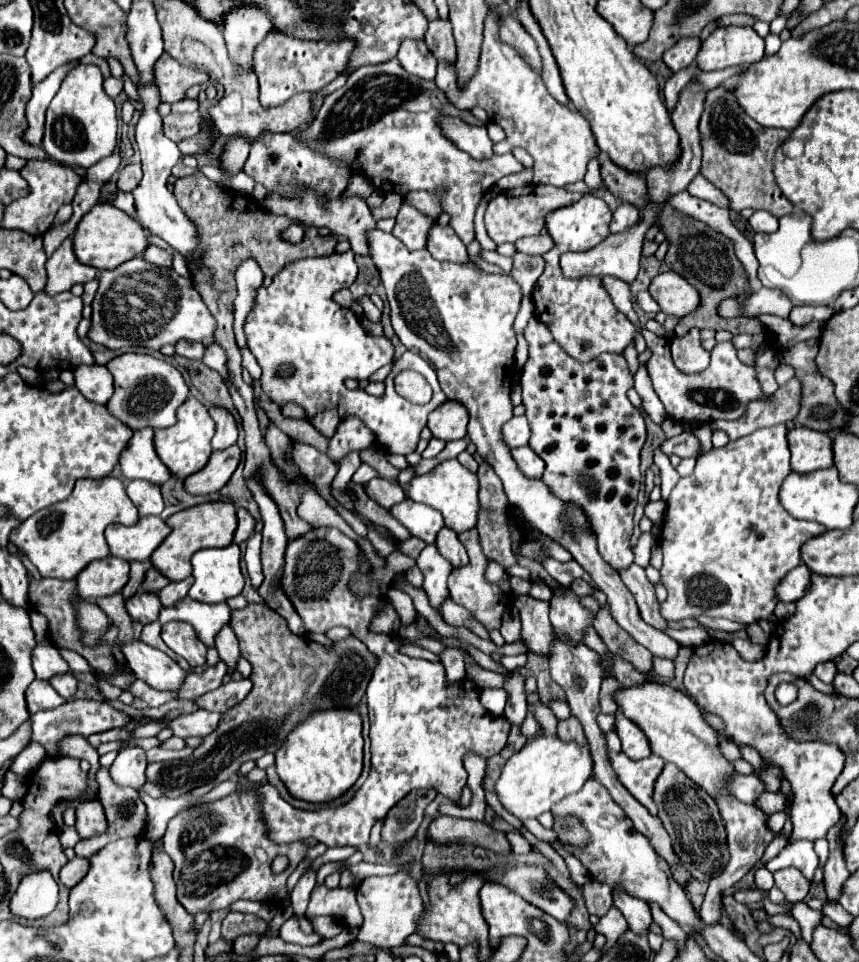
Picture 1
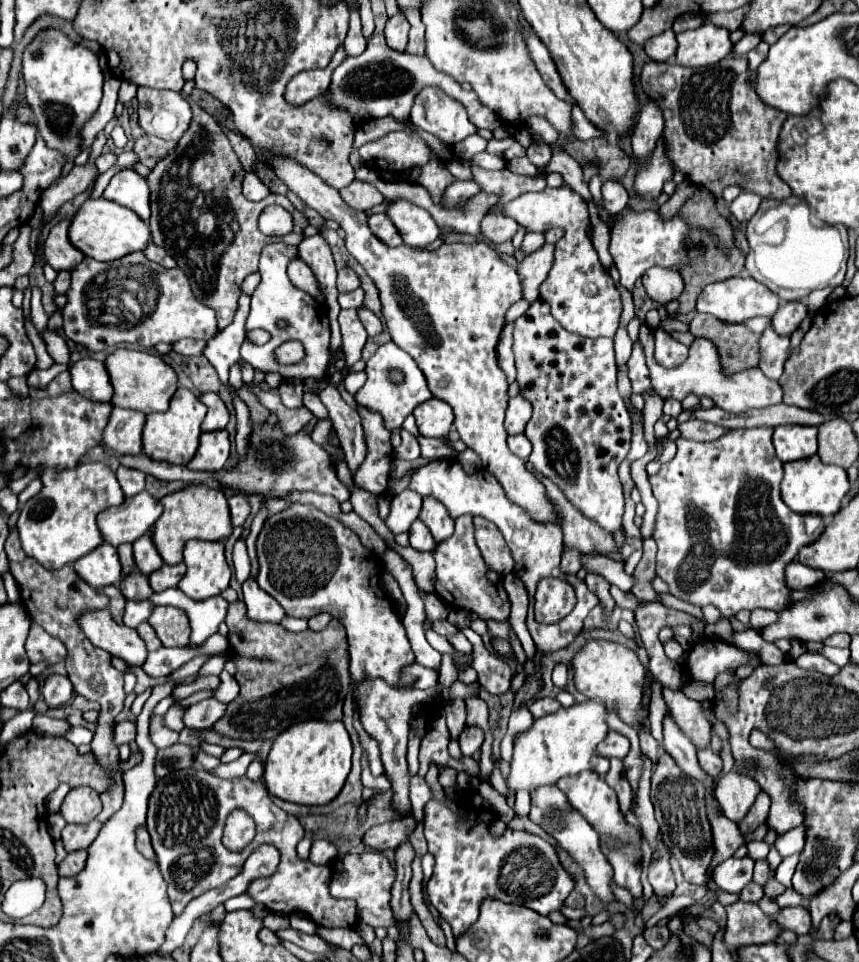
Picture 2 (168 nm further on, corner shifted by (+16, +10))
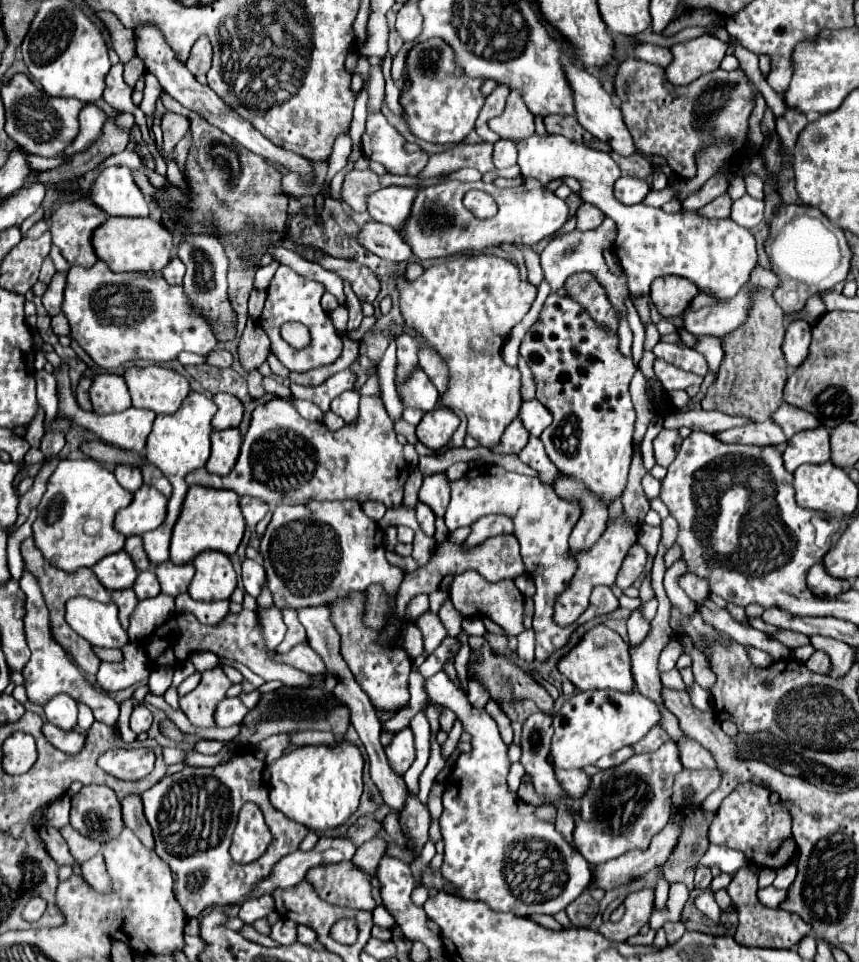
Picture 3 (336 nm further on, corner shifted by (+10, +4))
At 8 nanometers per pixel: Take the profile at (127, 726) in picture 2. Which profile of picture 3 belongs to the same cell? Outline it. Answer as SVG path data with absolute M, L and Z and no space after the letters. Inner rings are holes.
M144 705L136 707L136 709L132 711L132 717L130 717L130 729L132 729L136 735L140 735L140 733L148 731L150 725L152 725L152 713L150 713Z

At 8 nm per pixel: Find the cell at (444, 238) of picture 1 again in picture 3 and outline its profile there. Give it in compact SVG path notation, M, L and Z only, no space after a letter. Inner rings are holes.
M392 185L380 189L368 197L368 213L374 221L386 223L394 227L398 233L402 233L404 223L410 217L410 205L414 203L418 191L422 189L424 189L422 185L414 185L414 187Z

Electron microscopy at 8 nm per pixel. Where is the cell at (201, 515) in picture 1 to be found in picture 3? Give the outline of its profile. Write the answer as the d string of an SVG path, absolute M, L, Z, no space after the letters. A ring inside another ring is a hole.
M192 485L182 503L180 517L172 529L170 561L172 563L194 561L194 557L206 549L216 549L226 555L232 555L238 549L242 535L244 535L244 517L238 507L238 495L234 491Z

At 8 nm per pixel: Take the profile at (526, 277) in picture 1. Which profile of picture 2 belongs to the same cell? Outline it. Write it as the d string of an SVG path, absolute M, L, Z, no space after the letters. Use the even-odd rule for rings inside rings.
M528 231L528 233L524 235L522 249L526 251L526 255L530 255L532 251L536 251L540 245L544 245L544 233L532 233L532 231Z

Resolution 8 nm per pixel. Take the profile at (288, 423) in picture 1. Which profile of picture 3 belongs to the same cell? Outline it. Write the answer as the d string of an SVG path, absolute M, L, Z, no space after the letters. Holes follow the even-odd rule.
M248 319L246 329L240 337L238 343L238 361L246 371L258 369L262 363L266 363L270 353L270 339L268 335L260 329L258 321Z

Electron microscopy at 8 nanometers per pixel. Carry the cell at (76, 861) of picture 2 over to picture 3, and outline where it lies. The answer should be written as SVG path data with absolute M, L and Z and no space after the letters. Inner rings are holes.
M98 853L96 857L92 857L90 861L80 865L82 869L82 877L100 893L108 893L110 891L110 879L106 875L106 865L104 865L104 857Z

